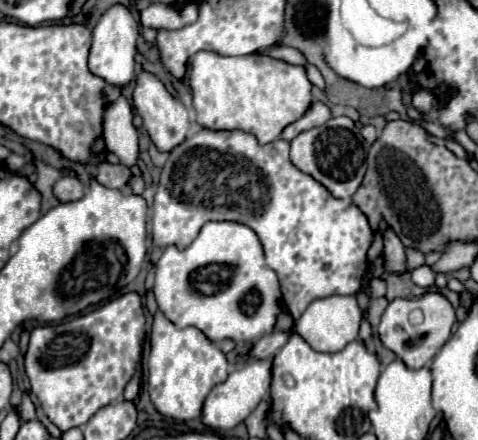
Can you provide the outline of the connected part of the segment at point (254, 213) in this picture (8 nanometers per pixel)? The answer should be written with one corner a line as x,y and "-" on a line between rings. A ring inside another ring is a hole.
198,129
170,151
162,169
152,207
152,237
158,247
176,245
184,249
196,239
206,221
238,221
248,225
264,247
266,265
274,269
280,279
284,307
298,319
314,299
358,293
360,281
368,269
366,251
374,235
366,215
360,213
352,199
334,199
326,187
290,163
288,147
290,143
284,139
258,145
256,137
244,131

